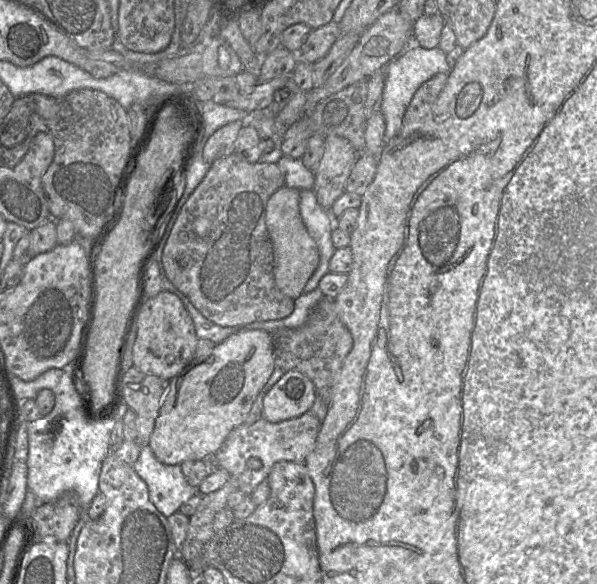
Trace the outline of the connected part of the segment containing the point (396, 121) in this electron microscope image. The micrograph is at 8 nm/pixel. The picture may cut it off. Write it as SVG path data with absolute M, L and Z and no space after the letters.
M411 45L386 66L380 104L385 120L384 144L399 133L404 113L418 88L435 75L450 72L446 56L447 54L438 47L424 49L418 45Z

